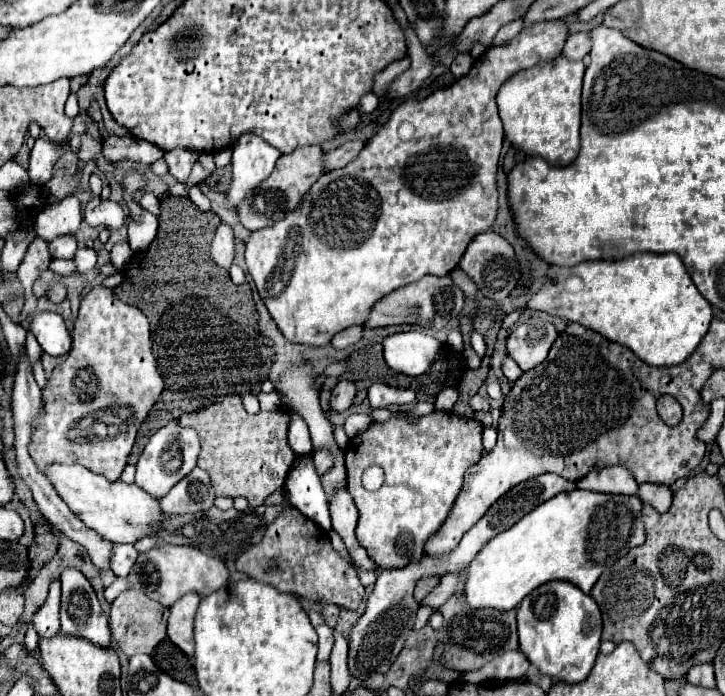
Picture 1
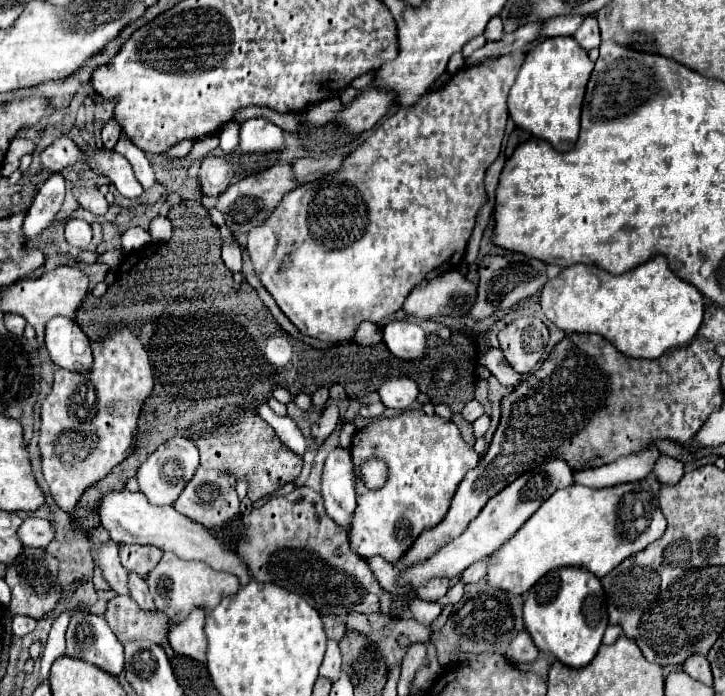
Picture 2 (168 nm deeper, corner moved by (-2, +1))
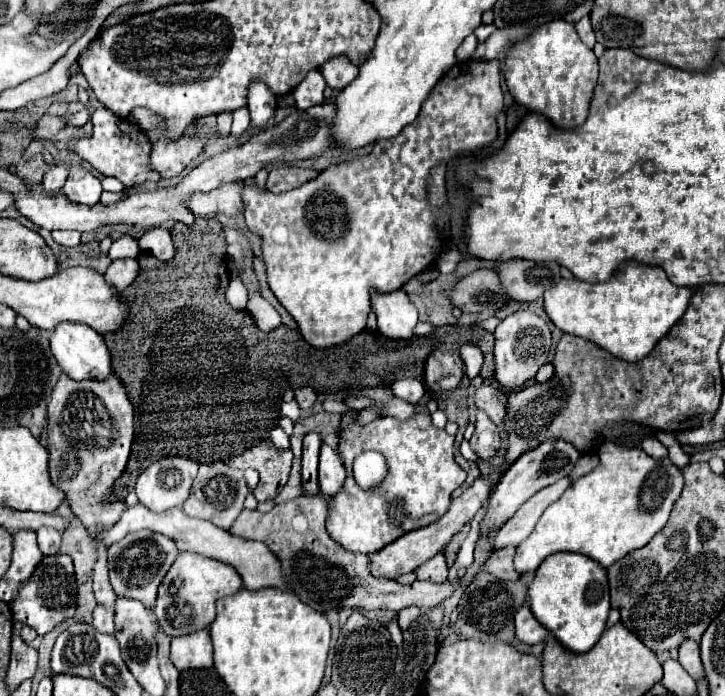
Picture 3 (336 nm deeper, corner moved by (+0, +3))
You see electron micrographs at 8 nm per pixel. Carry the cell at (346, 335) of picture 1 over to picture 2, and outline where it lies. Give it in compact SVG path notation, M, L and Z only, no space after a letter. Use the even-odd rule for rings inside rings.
M363 322L355 334L355 342L365 344L365 346L381 342L381 328L373 322Z

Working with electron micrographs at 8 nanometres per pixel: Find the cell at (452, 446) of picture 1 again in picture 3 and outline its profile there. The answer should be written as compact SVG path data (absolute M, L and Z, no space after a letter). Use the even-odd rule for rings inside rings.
M427 412L413 414L405 422L383 416L365 426L357 426L355 422L347 424L345 416L343 426L339 454L345 468L351 468L355 454L361 454L365 448L379 450L389 464L387 478L375 490L363 492L349 474L341 494L329 500L331 516L327 530L329 536L345 550L363 554L379 552L399 536L439 520L449 510L451 492L465 482L467 472L453 460L455 438L445 430L435 428Z

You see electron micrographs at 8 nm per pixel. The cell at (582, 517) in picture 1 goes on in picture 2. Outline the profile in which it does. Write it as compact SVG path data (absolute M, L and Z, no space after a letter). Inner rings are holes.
M649 474L637 484L623 484L623 486L619 484L615 488L591 490L587 486L573 484L571 488L557 490L517 530L517 534L493 554L489 562L489 572L487 572L489 584L499 590L507 590L511 594L523 594L549 570L555 570L561 566L587 566L597 578L603 578L615 566L619 566L625 558L629 558L631 554L637 554L639 550L645 550L653 540L663 536L667 520L659 508L659 490L661 490L661 484L655 478L655 474Z

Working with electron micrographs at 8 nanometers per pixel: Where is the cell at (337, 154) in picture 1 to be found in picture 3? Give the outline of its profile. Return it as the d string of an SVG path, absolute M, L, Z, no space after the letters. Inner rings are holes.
M287 164L275 166L267 178L267 190L273 194L281 194L281 192L293 190L317 176L319 176L319 172L309 170L309 168L297 168L297 166L287 166Z

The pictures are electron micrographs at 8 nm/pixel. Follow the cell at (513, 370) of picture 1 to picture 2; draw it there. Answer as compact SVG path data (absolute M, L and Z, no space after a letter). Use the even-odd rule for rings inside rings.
M489 346L483 354L479 354L479 364L485 366L503 386L517 388L521 384L521 374L517 374L503 358L503 352L499 348Z

